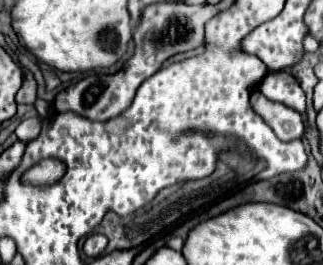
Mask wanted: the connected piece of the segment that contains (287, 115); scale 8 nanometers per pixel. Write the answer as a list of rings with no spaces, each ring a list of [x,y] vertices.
[[[261,92],[251,94],[251,106],[259,116],[263,116],[263,120],[283,142],[291,142],[303,136],[303,122],[297,110],[279,102],[271,102]]]

